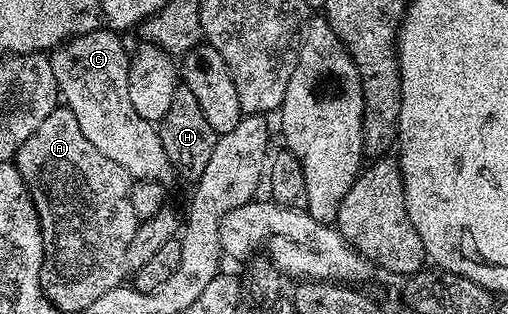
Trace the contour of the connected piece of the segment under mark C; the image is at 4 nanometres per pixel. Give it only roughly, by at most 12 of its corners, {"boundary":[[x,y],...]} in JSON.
{"boundary":[[113,31],[50,52],[81,133],[132,180],[177,179]]}

